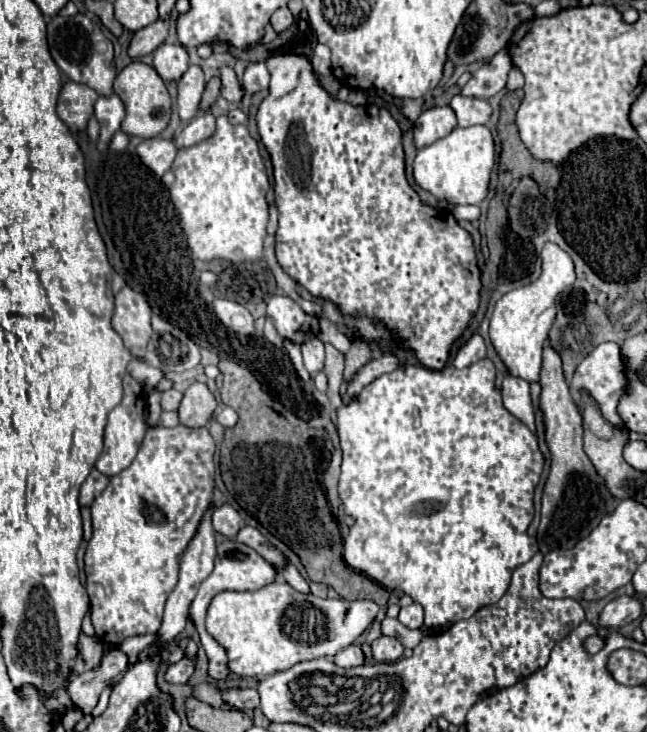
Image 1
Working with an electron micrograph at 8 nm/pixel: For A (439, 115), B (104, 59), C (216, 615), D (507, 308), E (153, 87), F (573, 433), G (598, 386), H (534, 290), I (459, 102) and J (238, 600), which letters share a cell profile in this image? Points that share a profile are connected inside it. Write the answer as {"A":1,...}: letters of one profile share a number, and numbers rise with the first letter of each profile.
{"A":1,"B":2,"C":3,"D":4,"E":5,"F":6,"G":7,"H":4,"I":8,"J":3}

